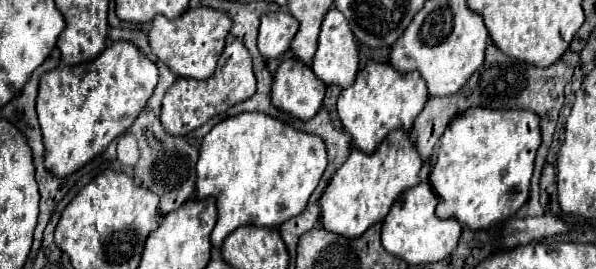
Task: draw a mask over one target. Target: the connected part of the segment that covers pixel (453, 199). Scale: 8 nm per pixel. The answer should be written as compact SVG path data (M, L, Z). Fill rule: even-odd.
M475 107L451 121L447 131L435 145L433 163L429 173L429 183L433 185L435 193L439 195L437 213L439 217L447 219L453 217L461 225L477 231L487 229L493 223L513 217L523 203L529 199L529 181L533 175L533 161L537 147L541 143L541 129L539 117L531 111L517 111L517 109L485 109Z

